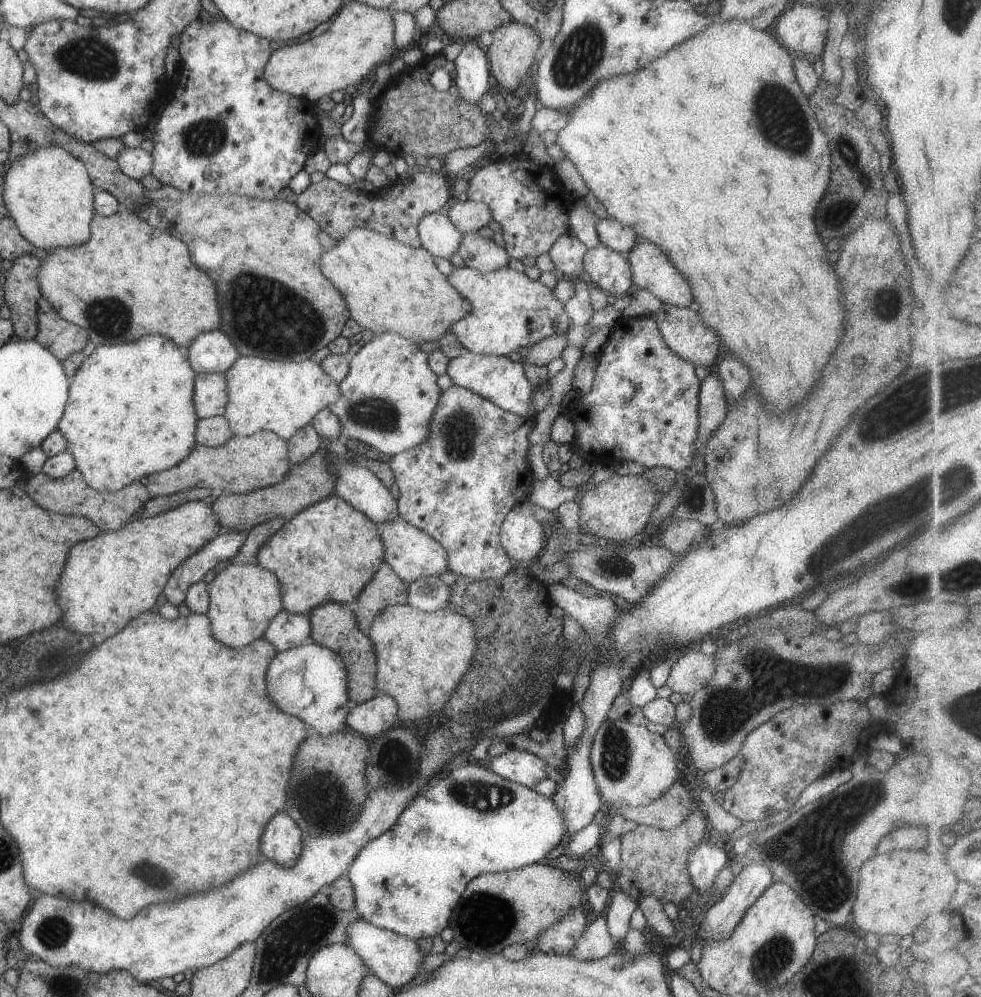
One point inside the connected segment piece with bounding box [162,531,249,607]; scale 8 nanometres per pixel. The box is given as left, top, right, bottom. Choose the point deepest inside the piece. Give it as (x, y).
(224, 546)

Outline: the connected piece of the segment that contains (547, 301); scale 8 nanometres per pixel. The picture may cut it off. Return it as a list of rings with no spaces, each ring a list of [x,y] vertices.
[[[509,266],[486,273],[471,267],[455,267],[446,279],[471,306],[469,313],[448,328],[463,349],[507,357],[509,352],[515,352],[521,346],[529,348],[548,336],[565,335],[569,329],[570,318],[565,312],[564,303],[553,295],[553,291]]]

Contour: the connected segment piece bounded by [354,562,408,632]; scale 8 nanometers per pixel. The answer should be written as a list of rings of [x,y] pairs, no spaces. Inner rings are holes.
[[[385,562],[373,573],[371,580],[361,589],[357,599],[355,620],[358,627],[367,632],[373,619],[382,608],[407,604],[408,585]]]

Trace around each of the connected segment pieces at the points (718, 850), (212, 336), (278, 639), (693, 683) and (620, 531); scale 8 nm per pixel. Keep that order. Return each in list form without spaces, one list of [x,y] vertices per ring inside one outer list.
[[[701,840],[688,850],[687,870],[690,881],[699,895],[710,892],[716,874],[725,866],[728,856],[721,844],[710,847],[705,840]]]
[[[219,329],[199,333],[186,348],[195,373],[224,373],[239,356],[235,345]]]
[[[281,609],[270,621],[262,637],[270,642],[276,651],[286,651],[309,641],[310,620],[308,615],[300,615]]]
[[[687,648],[671,665],[665,685],[681,696],[692,695],[712,679],[715,663],[714,654],[707,656],[694,648]]]
[[[613,475],[596,485],[589,484],[576,499],[579,509],[579,533],[589,533],[619,542],[644,530],[651,511],[659,501],[659,494],[651,482],[642,475]]]

